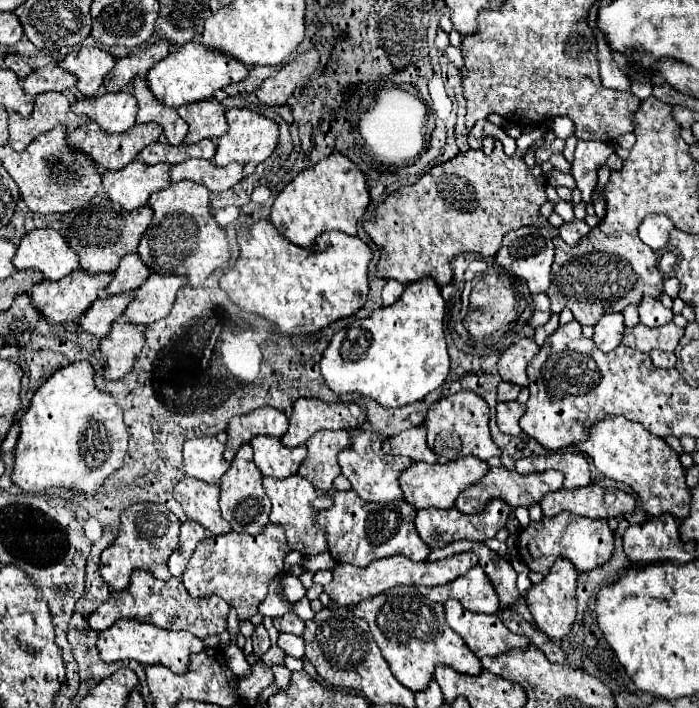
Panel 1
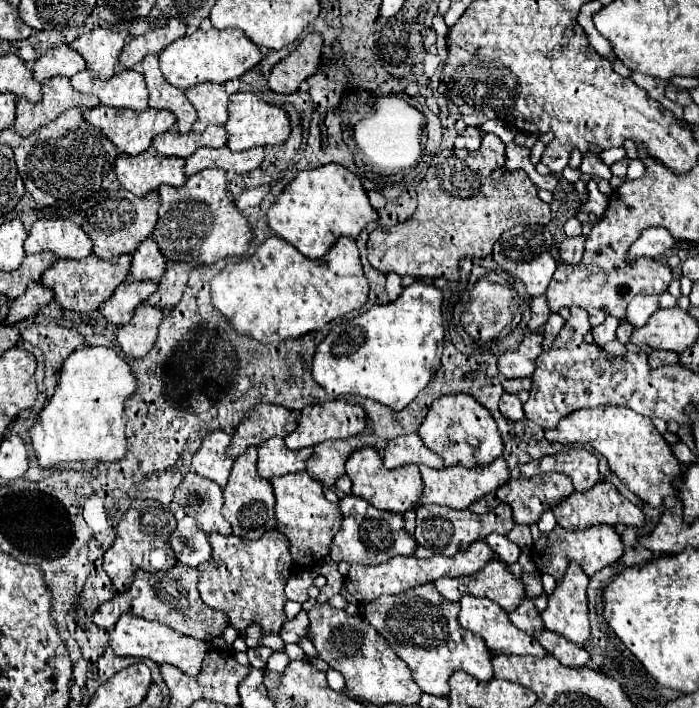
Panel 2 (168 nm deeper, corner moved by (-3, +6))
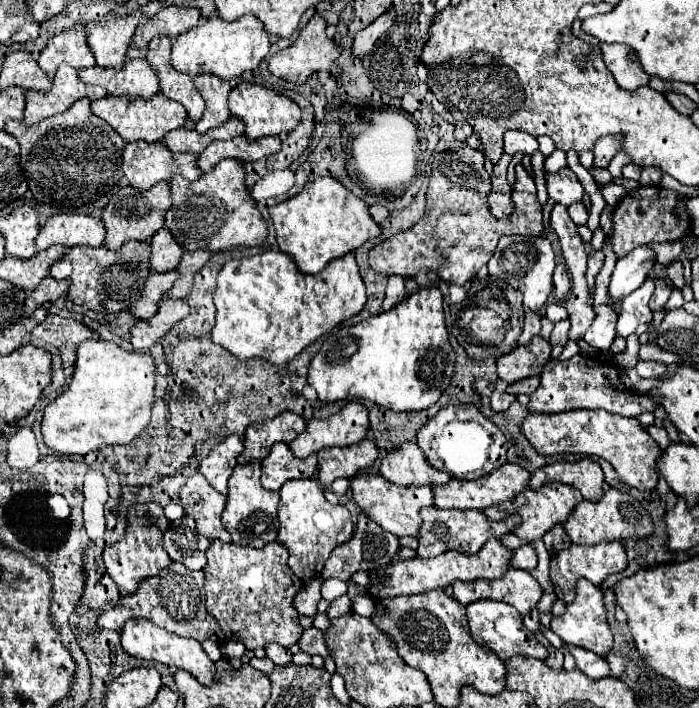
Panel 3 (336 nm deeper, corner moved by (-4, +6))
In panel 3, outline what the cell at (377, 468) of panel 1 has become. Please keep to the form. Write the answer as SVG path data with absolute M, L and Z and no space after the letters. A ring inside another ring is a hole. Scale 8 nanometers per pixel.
M360 473L358 477L352 479L352 495L358 507L366 513L366 517L376 521L384 531L390 531L398 537L414 537L414 539L418 539L418 531L422 525L418 511L426 505L434 505L432 489L426 487L402 489L400 485L390 485L384 477L372 473Z

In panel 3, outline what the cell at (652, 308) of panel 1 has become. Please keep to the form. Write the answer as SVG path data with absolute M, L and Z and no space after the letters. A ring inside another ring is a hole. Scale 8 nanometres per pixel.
M646 279L642 287L638 287L620 303L620 313L618 313L618 323L616 323L616 333L620 337L628 337L640 325L652 323L652 311L648 307L652 293L654 293L654 281Z

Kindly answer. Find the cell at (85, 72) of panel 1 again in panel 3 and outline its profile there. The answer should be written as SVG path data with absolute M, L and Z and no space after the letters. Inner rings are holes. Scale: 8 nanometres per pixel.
M140 11L124 17L108 13L98 23L88 27L88 43L100 67L120 69L124 65L140 17L142 17Z

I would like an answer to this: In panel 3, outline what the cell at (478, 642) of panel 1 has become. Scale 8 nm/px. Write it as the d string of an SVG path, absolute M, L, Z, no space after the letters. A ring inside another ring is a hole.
M474 601L466 605L466 617L468 617L468 625L470 625L470 633L474 641L478 645L492 649L502 661L508 661L514 655L528 655L536 659L548 657L546 647L532 635L532 631L524 627L520 613L502 601Z

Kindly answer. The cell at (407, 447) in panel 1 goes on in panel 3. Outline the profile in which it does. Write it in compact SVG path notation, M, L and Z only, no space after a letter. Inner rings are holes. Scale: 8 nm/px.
M406 443L388 453L382 459L380 475L386 477L386 481L404 487L444 485L450 481L448 473L438 473L436 469L430 469L430 465L426 465L426 457L422 457L422 449L418 449L416 443Z

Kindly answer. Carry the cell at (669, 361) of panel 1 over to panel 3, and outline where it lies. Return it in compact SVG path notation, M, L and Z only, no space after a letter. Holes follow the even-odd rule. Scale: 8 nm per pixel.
M638 361L636 371L642 379L656 379L666 371L664 363L654 363L654 361Z

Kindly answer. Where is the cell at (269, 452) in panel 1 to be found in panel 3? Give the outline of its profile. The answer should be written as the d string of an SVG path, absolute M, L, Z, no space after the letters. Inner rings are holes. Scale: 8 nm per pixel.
M278 443L274 445L274 449L270 451L270 455L266 457L266 461L262 461L262 487L268 491L280 491L280 487L290 481L290 479L306 479L312 477L316 473L316 457L306 457L306 461L298 461L286 443Z

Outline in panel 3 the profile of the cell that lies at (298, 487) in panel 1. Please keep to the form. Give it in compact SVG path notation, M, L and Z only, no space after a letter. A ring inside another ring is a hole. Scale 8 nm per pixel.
M314 479L286 481L286 485L280 489L278 521L280 521L278 543L282 543L290 553L288 567L304 583L320 577L332 549L350 541L354 535L350 511L342 505L330 505L324 497L324 491L318 487L318 481Z

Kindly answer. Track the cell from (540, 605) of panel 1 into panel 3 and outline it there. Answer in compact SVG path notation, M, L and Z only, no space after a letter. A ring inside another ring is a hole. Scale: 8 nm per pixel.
M578 581L576 585L576 599L566 605L566 613L558 619L552 619L550 629L562 637L568 645L576 645L588 651L594 651L600 657L606 657L608 651L614 645L612 631L606 621L606 607L604 607L604 591L596 585L590 585L590 581Z

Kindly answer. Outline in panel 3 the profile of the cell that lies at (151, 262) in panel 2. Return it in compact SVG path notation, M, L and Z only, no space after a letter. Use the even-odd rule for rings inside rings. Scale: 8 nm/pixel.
M162 227L150 241L152 245L152 271L164 273L164 271L172 271L178 267L180 259L182 259L182 245L178 245L178 241L172 237L172 233Z

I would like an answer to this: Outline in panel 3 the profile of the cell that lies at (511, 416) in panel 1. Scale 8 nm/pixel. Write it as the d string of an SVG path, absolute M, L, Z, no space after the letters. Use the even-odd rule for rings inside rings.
M492 391L492 397L490 397L490 407L492 407L492 411L494 411L494 413L506 411L514 399L516 399L516 397L514 397L514 395L510 395L510 393Z

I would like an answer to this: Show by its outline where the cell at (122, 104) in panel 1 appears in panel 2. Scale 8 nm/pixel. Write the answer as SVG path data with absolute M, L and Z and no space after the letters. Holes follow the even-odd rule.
M87 69L77 73L71 79L71 85L79 93L89 93L99 97L99 103L105 107L125 107L133 111L147 109L147 89L145 79L139 71L121 71L113 75L109 81L99 81Z

